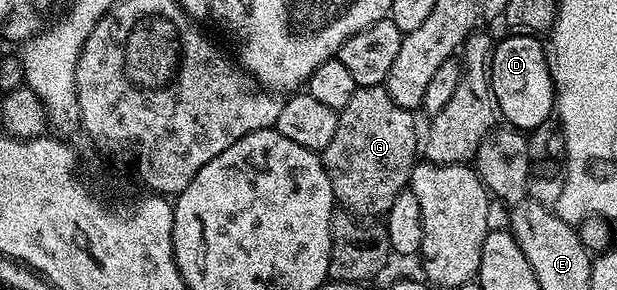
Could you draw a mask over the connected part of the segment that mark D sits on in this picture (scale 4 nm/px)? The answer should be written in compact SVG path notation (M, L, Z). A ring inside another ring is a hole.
M514 33L512 37L501 39L495 44L492 63L490 64L490 85L493 87L494 100L499 114L511 128L528 133L528 130L540 126L555 110L554 80L551 79L547 50L535 34Z

